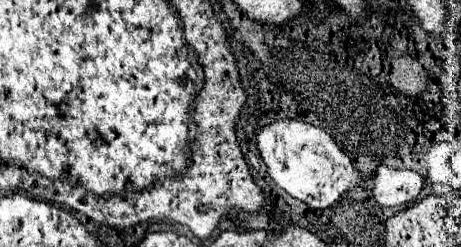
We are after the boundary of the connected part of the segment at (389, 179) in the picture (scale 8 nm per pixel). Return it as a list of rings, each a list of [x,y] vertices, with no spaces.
[[[381,165],[375,175],[375,199],[383,207],[403,205],[417,199],[423,189],[423,177],[409,169],[391,169]]]

